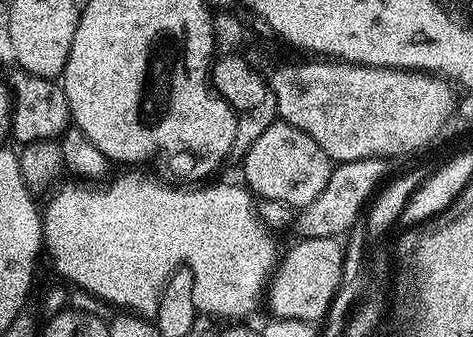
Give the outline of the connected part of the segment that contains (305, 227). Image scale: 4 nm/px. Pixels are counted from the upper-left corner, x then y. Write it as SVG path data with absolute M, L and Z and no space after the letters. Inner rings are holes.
M376 157L374 159L358 159L352 163L338 164L332 170L325 189L321 189L321 193L310 205L298 212L297 228L299 227L300 231L298 234L304 239L343 237L343 234L358 219L360 222L361 212L364 210L365 204L372 198L376 188L384 182L383 163L384 160L382 158ZM363 202L365 202L364 205ZM359 210L361 210L360 215Z

